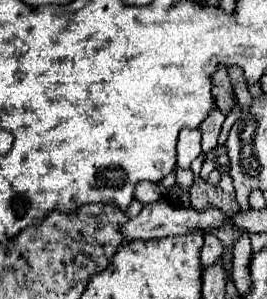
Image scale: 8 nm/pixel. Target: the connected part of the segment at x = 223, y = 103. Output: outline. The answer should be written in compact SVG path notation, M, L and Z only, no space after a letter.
M218 67L212 75L212 95L214 95L214 101L216 101L216 107L228 115L230 109L234 107L234 91L232 91L232 85L230 85L230 79L228 79L228 73L224 67Z

